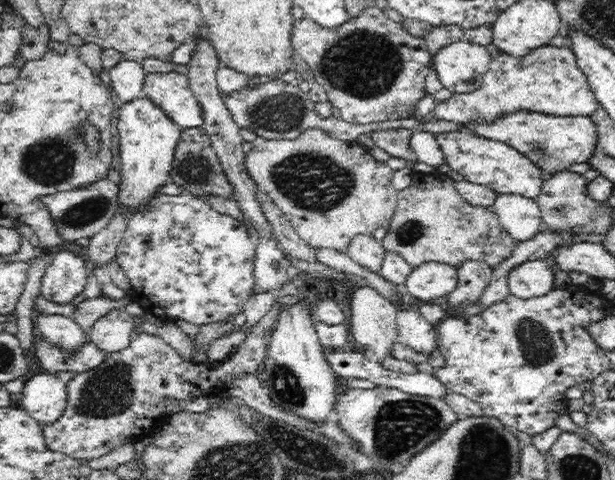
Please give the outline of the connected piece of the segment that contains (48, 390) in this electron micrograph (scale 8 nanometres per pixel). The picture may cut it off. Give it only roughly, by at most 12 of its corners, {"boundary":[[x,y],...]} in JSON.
{"boundary":[[52,373],[24,380],[18,407],[39,421],[66,409],[66,382]]}

